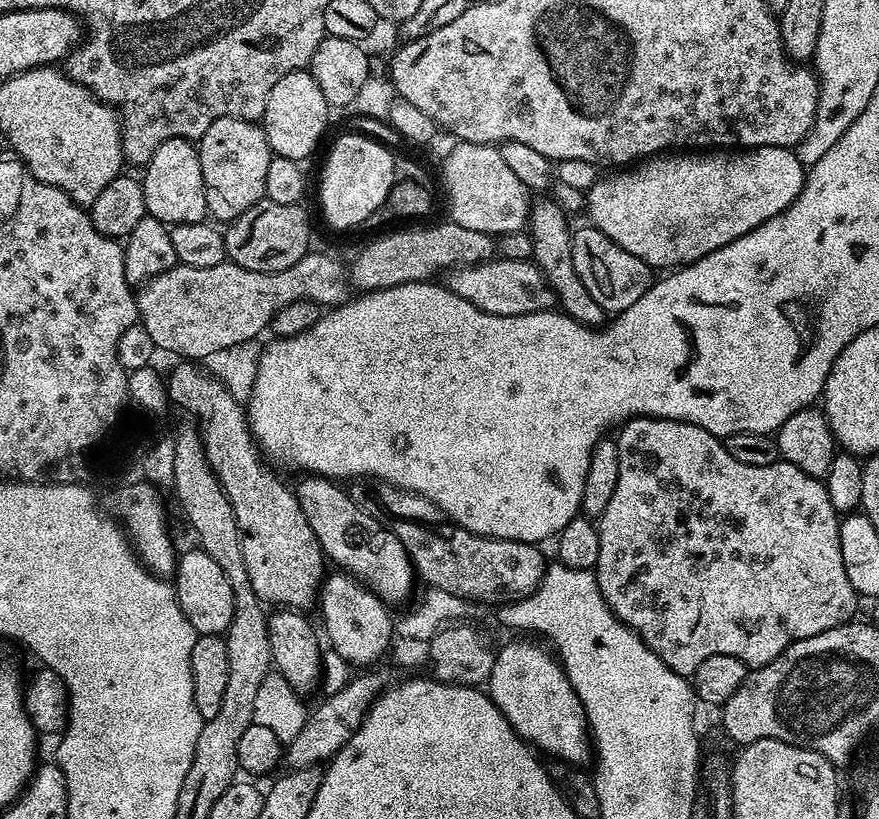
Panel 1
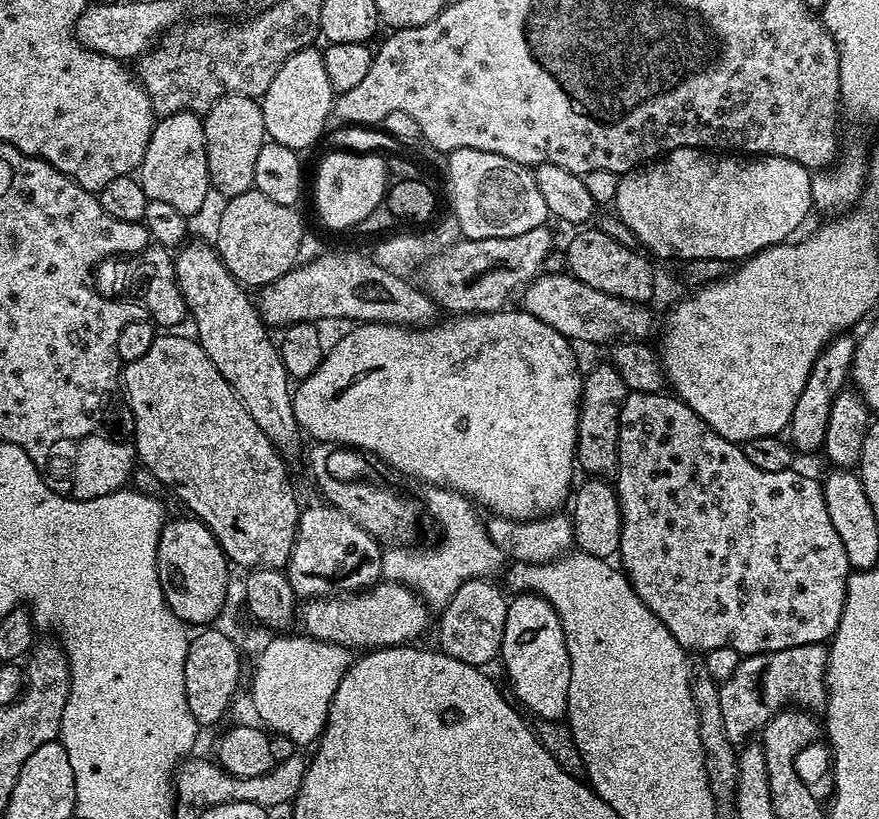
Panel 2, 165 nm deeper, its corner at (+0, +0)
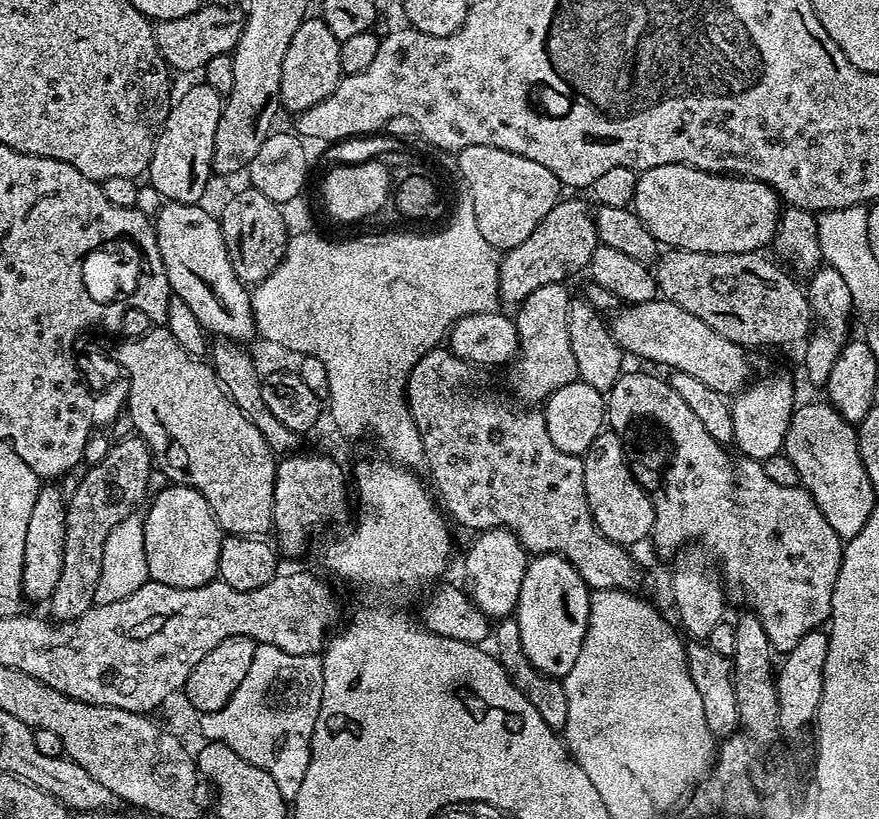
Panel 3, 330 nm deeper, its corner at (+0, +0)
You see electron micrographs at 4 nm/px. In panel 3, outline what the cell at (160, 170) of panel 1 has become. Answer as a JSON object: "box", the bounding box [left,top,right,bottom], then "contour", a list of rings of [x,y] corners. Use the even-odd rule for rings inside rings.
{"box":[146,82,221,204],"contour":[[[203,82],[186,89],[180,101],[169,107],[146,173],[147,183],[165,201],[199,204],[205,199],[203,196],[208,188],[208,179],[214,173],[214,130],[218,130],[221,111],[221,93]]]}

